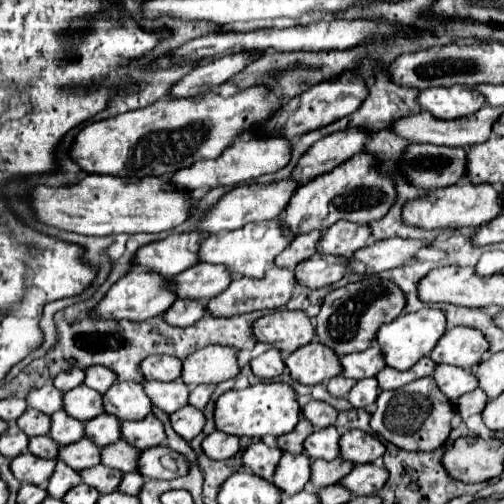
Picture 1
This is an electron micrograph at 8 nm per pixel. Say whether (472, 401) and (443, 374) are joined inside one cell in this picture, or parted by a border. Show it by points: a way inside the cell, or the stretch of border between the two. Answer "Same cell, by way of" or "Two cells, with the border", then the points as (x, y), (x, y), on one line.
Two cells, with the border (454, 405), (463, 394), (467, 394), (467, 392), (473, 391), (478, 387)

